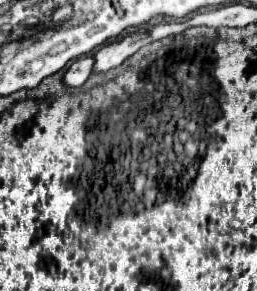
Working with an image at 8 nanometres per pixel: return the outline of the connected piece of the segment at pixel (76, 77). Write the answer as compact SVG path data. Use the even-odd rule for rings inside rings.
M93 56L79 58L79 60L73 62L71 68L65 72L63 80L65 80L67 86L83 86L85 80L91 76L91 70L93 70Z

